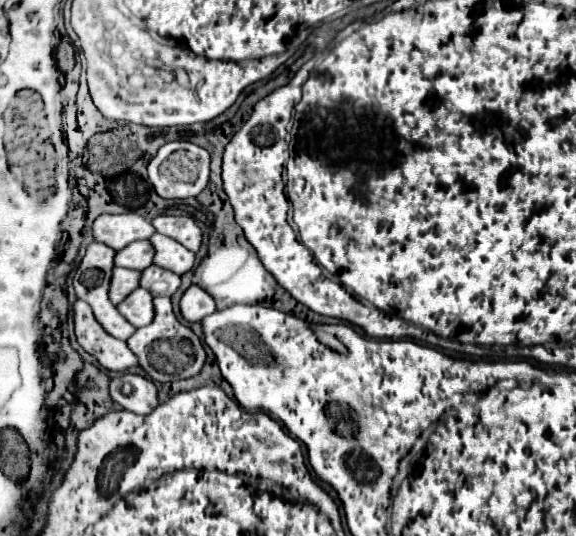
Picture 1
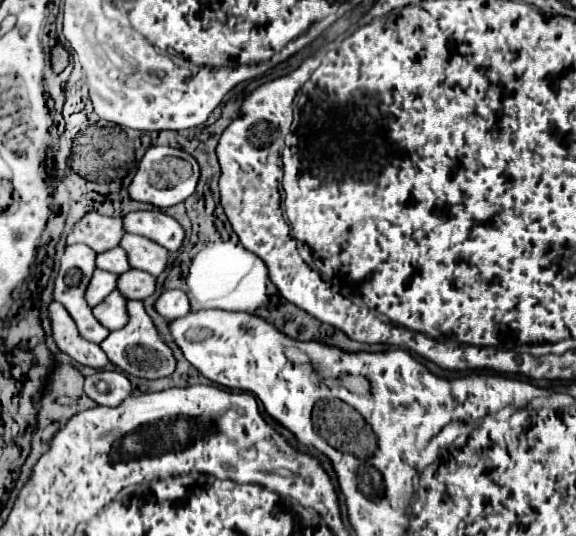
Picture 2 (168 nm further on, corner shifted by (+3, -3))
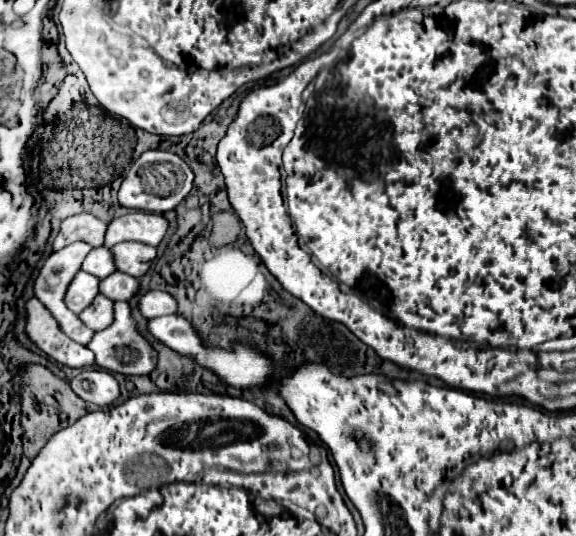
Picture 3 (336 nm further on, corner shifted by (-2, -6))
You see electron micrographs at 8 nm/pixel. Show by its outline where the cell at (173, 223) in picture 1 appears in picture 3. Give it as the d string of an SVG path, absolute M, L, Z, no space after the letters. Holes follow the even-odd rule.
M131 212L109 222L109 228L105 234L105 246L115 246L125 240L135 240L135 242L155 240L155 242L143 242L143 244L159 246L167 230L169 230L169 222L163 214Z

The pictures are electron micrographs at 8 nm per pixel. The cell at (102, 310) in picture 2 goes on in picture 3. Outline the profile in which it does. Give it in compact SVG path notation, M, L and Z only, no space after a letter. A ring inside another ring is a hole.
M99 294L95 302L79 314L79 318L95 332L107 328L113 320L113 300L107 300L103 294Z

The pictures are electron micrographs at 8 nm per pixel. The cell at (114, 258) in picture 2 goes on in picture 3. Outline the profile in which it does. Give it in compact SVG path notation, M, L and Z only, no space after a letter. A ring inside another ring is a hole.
M105 246L93 248L87 254L87 260L83 262L83 270L89 272L89 274L93 274L93 276L99 276L99 278L107 278L109 274L117 272L113 256L111 256L111 250L105 248Z

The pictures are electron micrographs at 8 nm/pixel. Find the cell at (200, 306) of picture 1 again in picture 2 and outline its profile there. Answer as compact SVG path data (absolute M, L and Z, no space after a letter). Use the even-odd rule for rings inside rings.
M174 289L174 291L162 291L162 295L154 301L154 309L166 319L174 319L184 317L190 311L190 303L184 291Z

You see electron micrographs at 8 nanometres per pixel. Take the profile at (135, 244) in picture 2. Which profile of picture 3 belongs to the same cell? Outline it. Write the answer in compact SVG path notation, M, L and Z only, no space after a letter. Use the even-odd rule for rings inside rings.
M123 242L123 244L115 244L111 248L113 256L115 256L115 264L119 272L131 274L131 276L145 276L153 262L157 260L157 248L147 246L147 244L139 244L139 242Z

